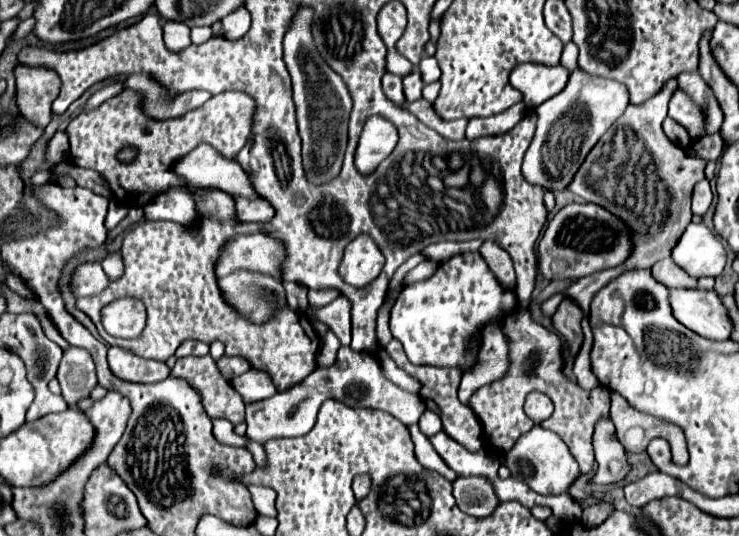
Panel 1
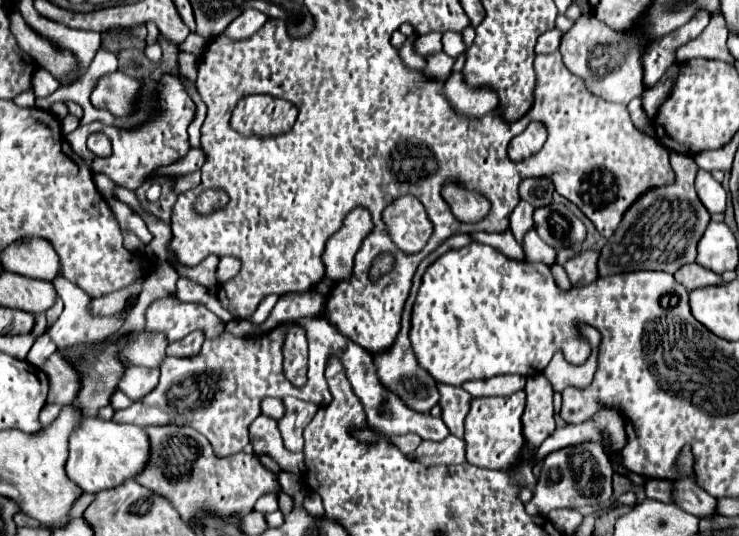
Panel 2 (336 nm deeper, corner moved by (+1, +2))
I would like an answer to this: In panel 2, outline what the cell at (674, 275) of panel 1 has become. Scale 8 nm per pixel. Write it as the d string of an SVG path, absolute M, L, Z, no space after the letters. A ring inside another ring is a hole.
M688 264L682 266L676 274L674 274L676 282L680 282L682 286L686 286L688 290L696 290L696 288L706 288L706 286L714 286L714 284L722 284L722 278L718 274L714 274L712 270L700 266L700 264Z

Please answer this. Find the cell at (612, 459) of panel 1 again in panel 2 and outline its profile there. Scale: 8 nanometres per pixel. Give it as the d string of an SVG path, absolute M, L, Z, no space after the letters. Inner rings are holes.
M686 448L684 454L680 456L678 462L680 472L684 474L682 480L674 480L674 498L676 504L688 512L694 514L698 518L714 518L716 516L716 498L712 498L708 492L704 492L702 488L696 486L696 482L692 480L692 454Z

